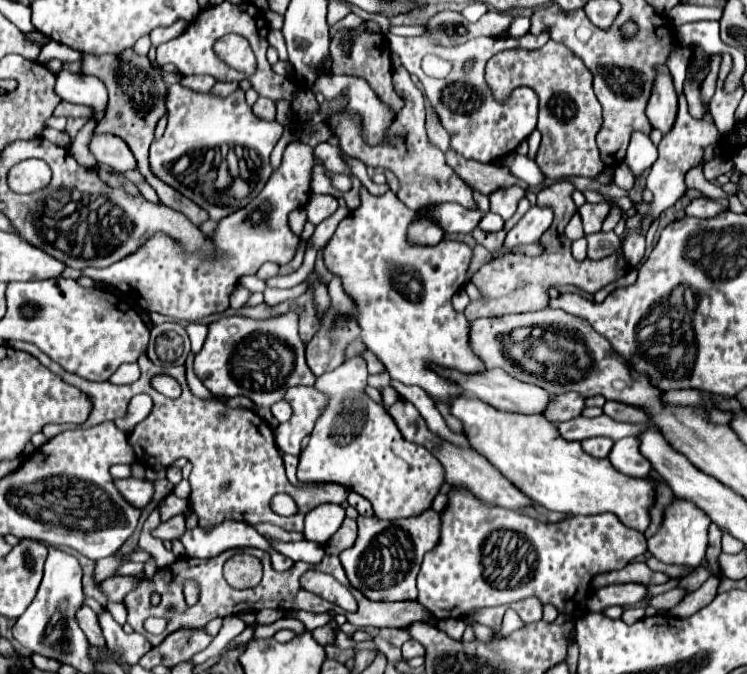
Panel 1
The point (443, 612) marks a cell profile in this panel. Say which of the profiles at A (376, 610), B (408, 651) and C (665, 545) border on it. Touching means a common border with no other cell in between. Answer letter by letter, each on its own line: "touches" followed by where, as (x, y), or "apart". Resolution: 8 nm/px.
A: touches (427, 609)
B: apart
C: touches (647, 546)

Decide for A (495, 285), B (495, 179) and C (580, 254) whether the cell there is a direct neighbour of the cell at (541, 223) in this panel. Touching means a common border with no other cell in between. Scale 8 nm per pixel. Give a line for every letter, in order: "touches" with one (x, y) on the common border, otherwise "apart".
A: touches (553, 217)
B: apart
C: apart

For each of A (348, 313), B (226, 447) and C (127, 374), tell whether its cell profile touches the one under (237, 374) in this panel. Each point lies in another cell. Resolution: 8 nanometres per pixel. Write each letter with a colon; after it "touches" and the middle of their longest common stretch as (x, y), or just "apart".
A: touches (307, 364)
B: touches (261, 416)
C: apart

